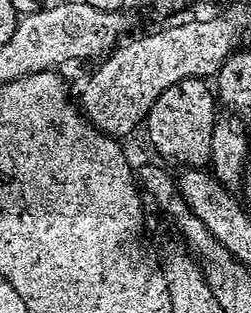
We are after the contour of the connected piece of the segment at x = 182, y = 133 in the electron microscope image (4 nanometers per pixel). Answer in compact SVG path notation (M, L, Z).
M193 77L192 79L180 79L180 83L172 83L172 87L168 87L168 91L164 91L160 95L160 99L156 99L156 103L152 103L152 107L148 111L144 122L144 130L150 136L150 141L154 144L154 149L162 157L167 157L170 161L175 161L179 167L206 167L210 164L210 156L212 155L212 131L214 130L214 122L218 120L219 110L214 110L216 106L216 93L213 88L210 89L205 80L201 77Z

